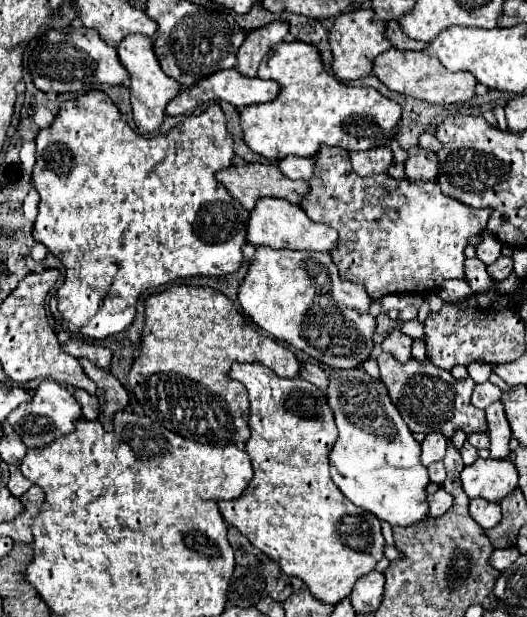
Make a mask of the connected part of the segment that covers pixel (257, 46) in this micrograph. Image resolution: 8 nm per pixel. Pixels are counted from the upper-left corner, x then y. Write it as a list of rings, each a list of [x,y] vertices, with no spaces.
[[[273,21],[261,29],[255,29],[247,35],[247,43],[239,49],[239,67],[237,71],[247,77],[257,77],[257,69],[267,57],[273,47],[281,41],[285,41],[289,33],[289,23],[285,21]]]

